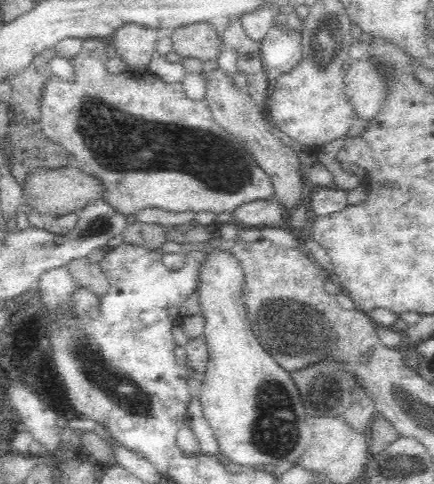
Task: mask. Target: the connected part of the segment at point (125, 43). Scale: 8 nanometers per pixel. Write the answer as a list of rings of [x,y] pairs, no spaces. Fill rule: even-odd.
[[[126,25],[120,27],[112,35],[112,51],[120,57],[130,73],[148,73],[148,65],[152,55],[156,55],[158,45],[158,31],[144,29],[140,25]]]

